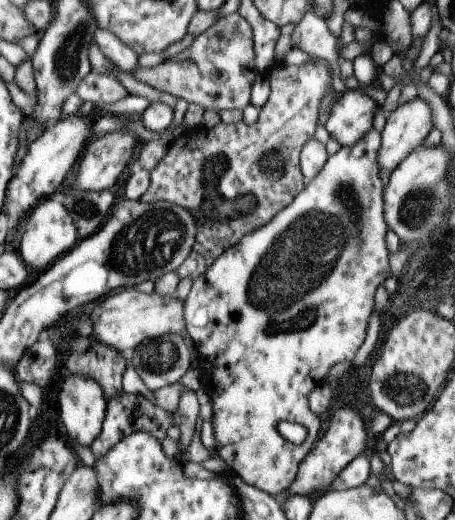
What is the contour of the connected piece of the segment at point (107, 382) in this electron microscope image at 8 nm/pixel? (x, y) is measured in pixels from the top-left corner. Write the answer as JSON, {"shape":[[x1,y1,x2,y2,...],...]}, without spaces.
{"shape":[[75,334,73,342,69,344,65,366,71,375,85,375,97,382,105,402,109,402,113,396,122,393,120,383,126,362,126,355,117,352,115,348,99,344,91,335]]}

